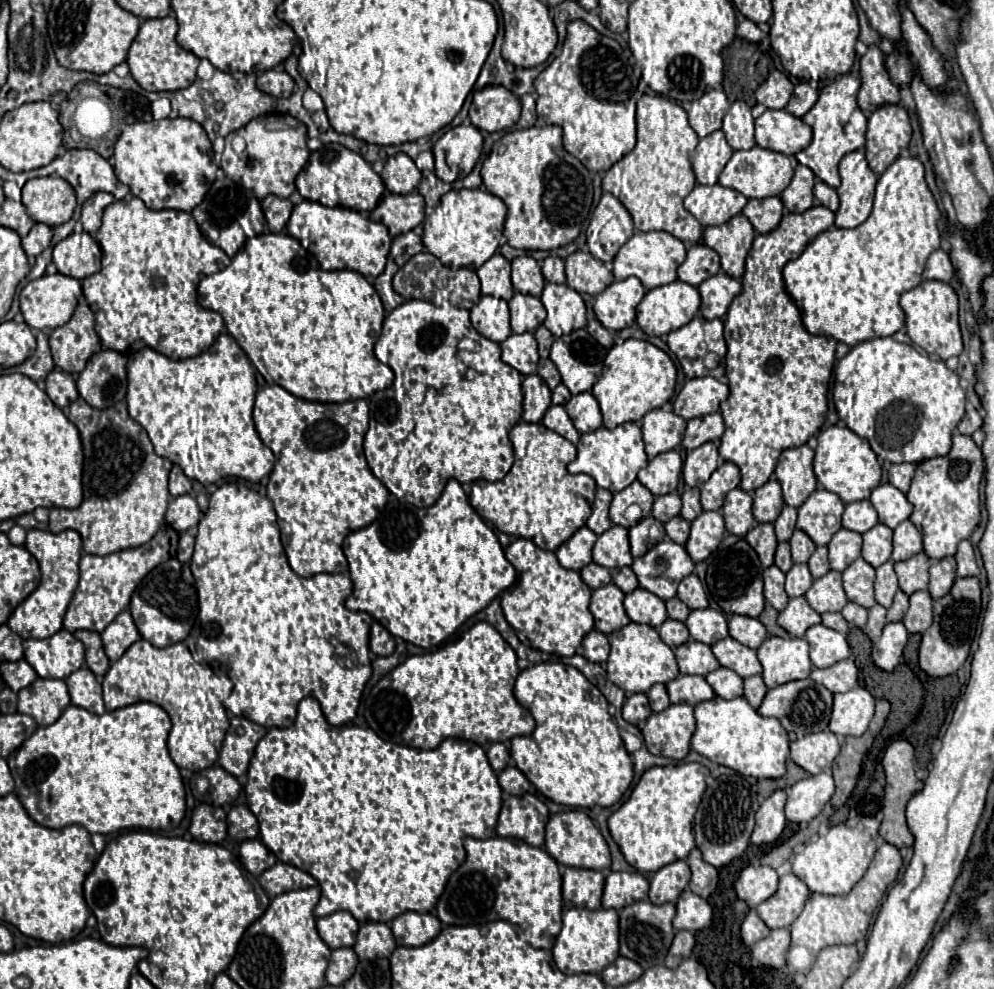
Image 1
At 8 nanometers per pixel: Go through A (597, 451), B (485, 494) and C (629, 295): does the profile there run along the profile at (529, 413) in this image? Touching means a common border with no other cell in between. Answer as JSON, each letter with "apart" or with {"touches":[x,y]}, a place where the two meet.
{"A":"apart","B":{"touches":[530,422]},"C":"apart"}

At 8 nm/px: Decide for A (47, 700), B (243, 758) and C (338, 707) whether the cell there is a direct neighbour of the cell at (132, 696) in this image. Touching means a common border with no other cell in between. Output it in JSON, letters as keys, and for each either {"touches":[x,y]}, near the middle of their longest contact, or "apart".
{"A":"apart","B":{"touches":[223,740]},"C":{"touches":[219,668]}}

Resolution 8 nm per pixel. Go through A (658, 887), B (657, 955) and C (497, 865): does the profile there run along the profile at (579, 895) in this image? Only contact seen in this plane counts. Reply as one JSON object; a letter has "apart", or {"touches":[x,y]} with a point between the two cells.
{"A":"apart","B":"apart","C":{"touches":[561,889]}}

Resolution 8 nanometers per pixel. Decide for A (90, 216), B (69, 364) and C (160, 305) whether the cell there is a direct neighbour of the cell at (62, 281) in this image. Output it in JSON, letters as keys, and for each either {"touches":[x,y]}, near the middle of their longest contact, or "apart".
{"A":"apart","B":{"touches":[68,320]},"C":{"touches":[81,288]}}

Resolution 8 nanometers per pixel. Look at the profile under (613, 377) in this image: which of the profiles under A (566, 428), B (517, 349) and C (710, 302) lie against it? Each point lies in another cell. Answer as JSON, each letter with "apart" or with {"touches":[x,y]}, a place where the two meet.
{"A":"apart","B":"apart","C":"apart"}

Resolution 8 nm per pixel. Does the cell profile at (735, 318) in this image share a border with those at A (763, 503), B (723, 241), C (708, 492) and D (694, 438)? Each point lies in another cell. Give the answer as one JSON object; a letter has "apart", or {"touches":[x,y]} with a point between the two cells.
{"A":{"touches":[762,484]},"B":{"touches":[747,255]},"C":{"touches":[738,469]},"D":{"touches":[724,425]}}

